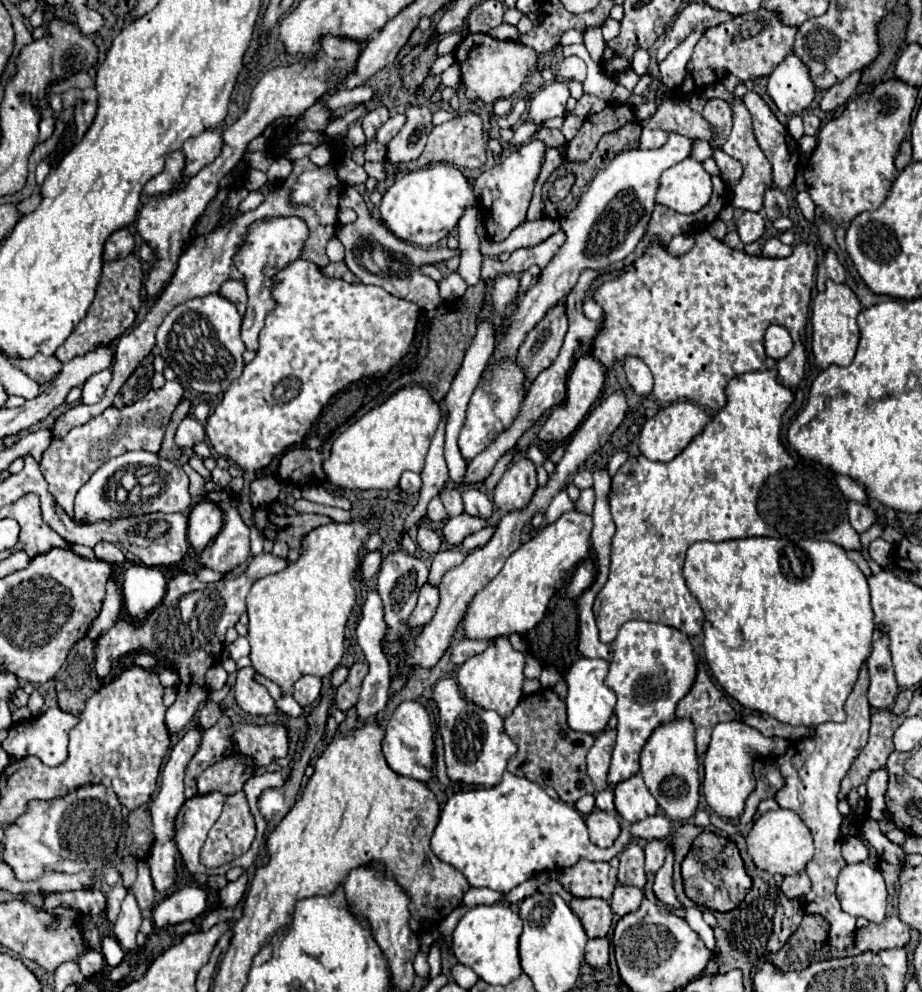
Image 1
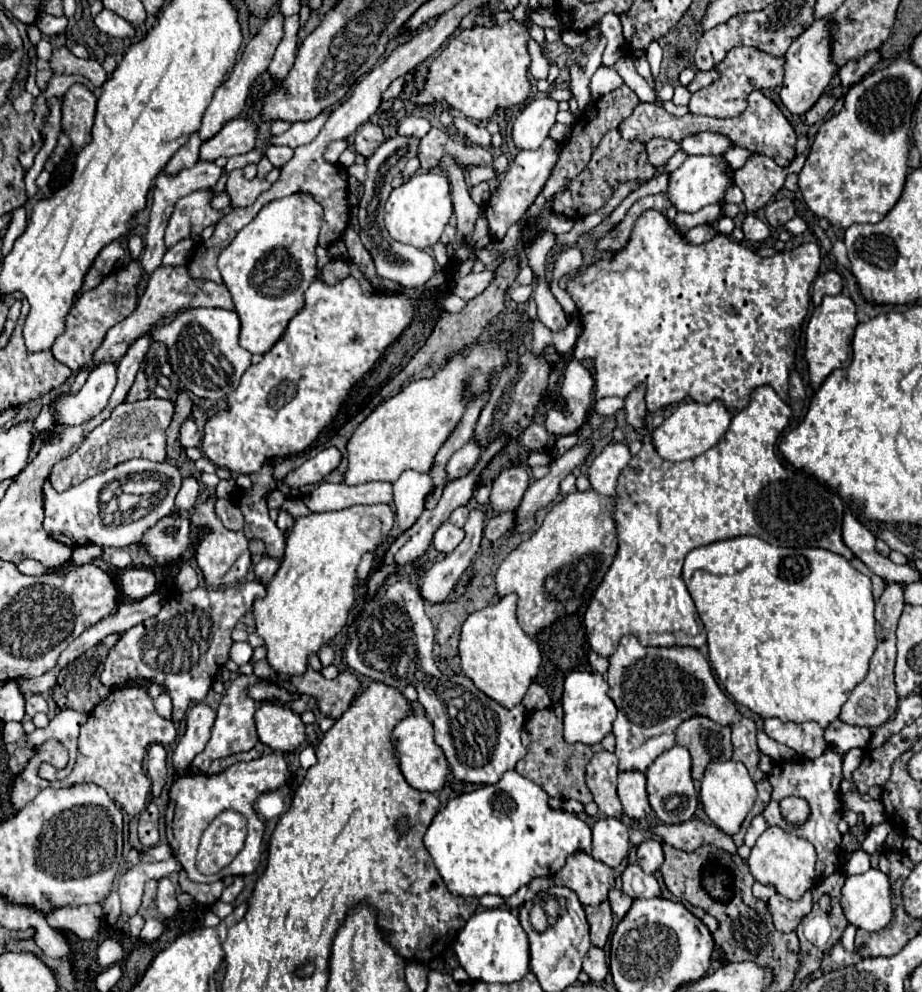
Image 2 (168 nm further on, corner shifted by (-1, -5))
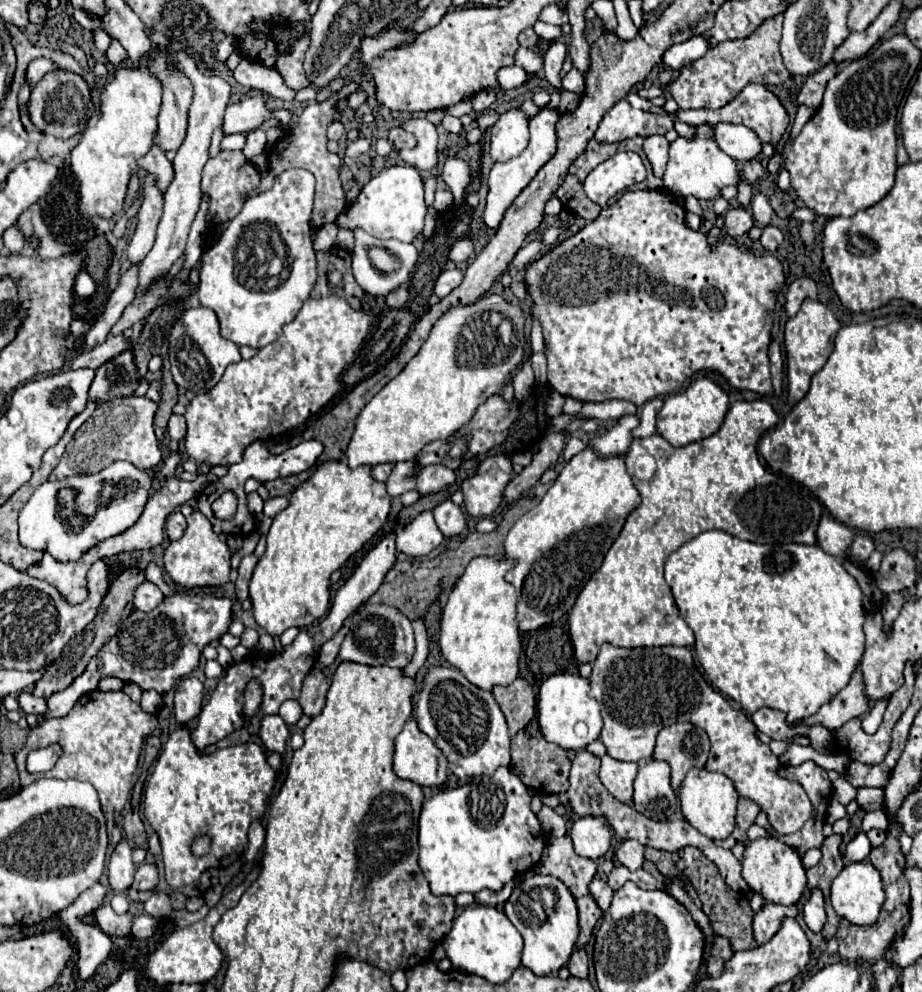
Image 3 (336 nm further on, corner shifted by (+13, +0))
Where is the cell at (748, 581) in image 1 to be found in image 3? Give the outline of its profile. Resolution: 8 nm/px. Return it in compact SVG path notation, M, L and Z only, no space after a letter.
M710 530L702 532L684 546L680 546L676 552L672 552L664 566L666 584L670 586L676 606L680 610L680 616L686 620L686 624L694 630L696 636L696 656L706 670L712 686L716 686L724 696L730 696L732 700L740 702L746 712L756 712L762 706L776 708L784 714L788 714L788 722L798 722L806 716L812 716L818 712L822 704L832 700L852 678L852 672L862 660L864 654L864 608L862 608L862 590L856 584L856 580L846 572L846 568L830 554L826 554L820 546L806 546L806 544L786 544L786 550L780 546L770 544L756 544L756 542L744 542L736 536L730 536L722 530Z

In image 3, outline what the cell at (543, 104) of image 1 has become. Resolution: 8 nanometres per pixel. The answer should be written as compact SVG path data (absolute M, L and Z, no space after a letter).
M520 108L508 110L492 126L490 156L494 162L508 162L528 146L528 118Z

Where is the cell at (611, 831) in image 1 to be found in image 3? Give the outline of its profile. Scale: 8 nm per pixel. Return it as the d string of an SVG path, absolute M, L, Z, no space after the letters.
M584 816L574 822L570 838L578 856L598 860L608 852L612 834L602 816Z

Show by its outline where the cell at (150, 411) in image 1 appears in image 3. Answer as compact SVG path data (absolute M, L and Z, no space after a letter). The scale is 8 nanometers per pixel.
M138 396L100 404L88 418L88 424L84 424L84 428L80 428L80 432L76 432L76 436L70 440L60 464L50 474L50 480L64 480L78 474L96 474L118 460L130 462L140 470L152 470L154 466L158 466L162 456L152 426L156 408L158 406L152 400Z

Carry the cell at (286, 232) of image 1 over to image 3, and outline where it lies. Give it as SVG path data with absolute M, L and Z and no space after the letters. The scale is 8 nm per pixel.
M290 168L276 176L274 186L246 200L240 214L228 222L222 238L202 256L198 298L202 306L216 312L220 336L238 346L264 348L282 334L282 326L292 322L308 300L316 284L316 252L310 240L310 214L314 202L316 178L304 168Z

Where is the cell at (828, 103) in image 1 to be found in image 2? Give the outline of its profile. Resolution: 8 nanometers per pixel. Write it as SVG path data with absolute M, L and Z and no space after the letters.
M870 51L868 55L864 55L858 61L848 61L844 67L840 67L838 77L842 81L842 89L850 89L852 85L856 85L858 81L864 79L864 75L870 73L870 69L880 61L880 53L878 51Z

